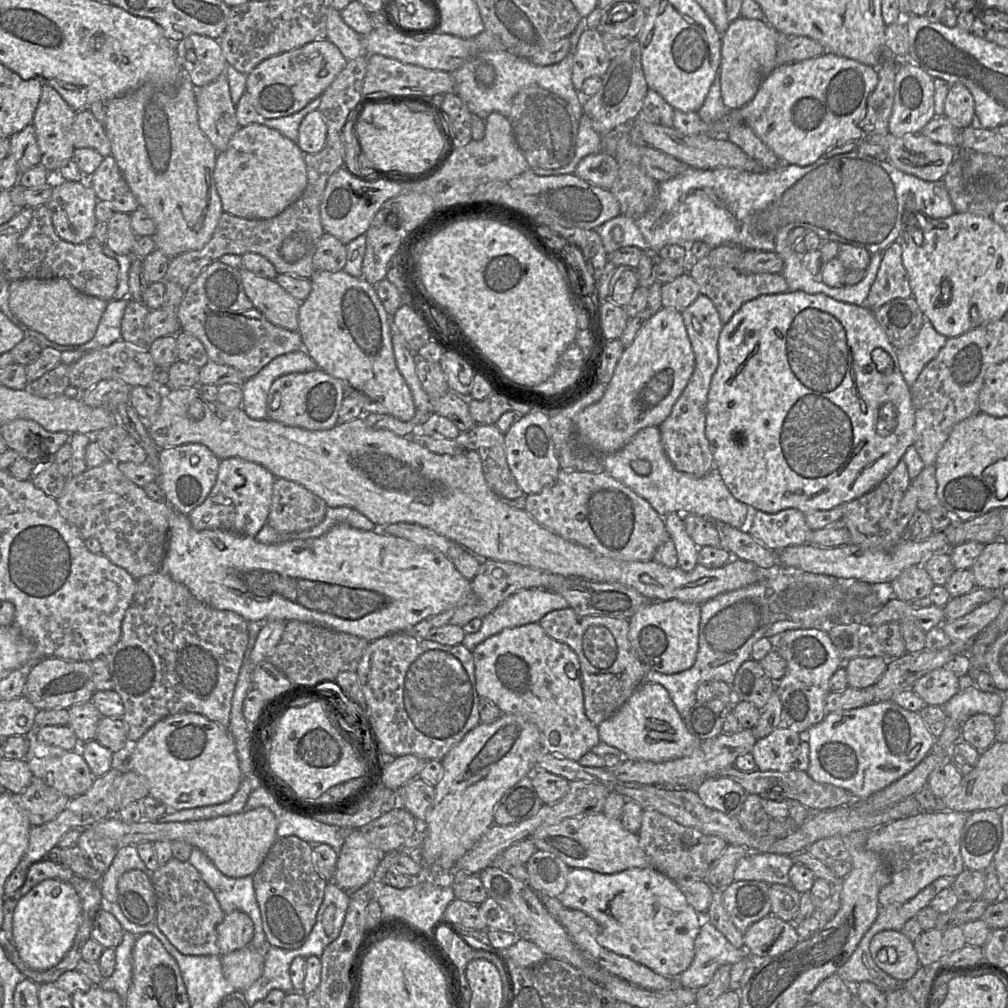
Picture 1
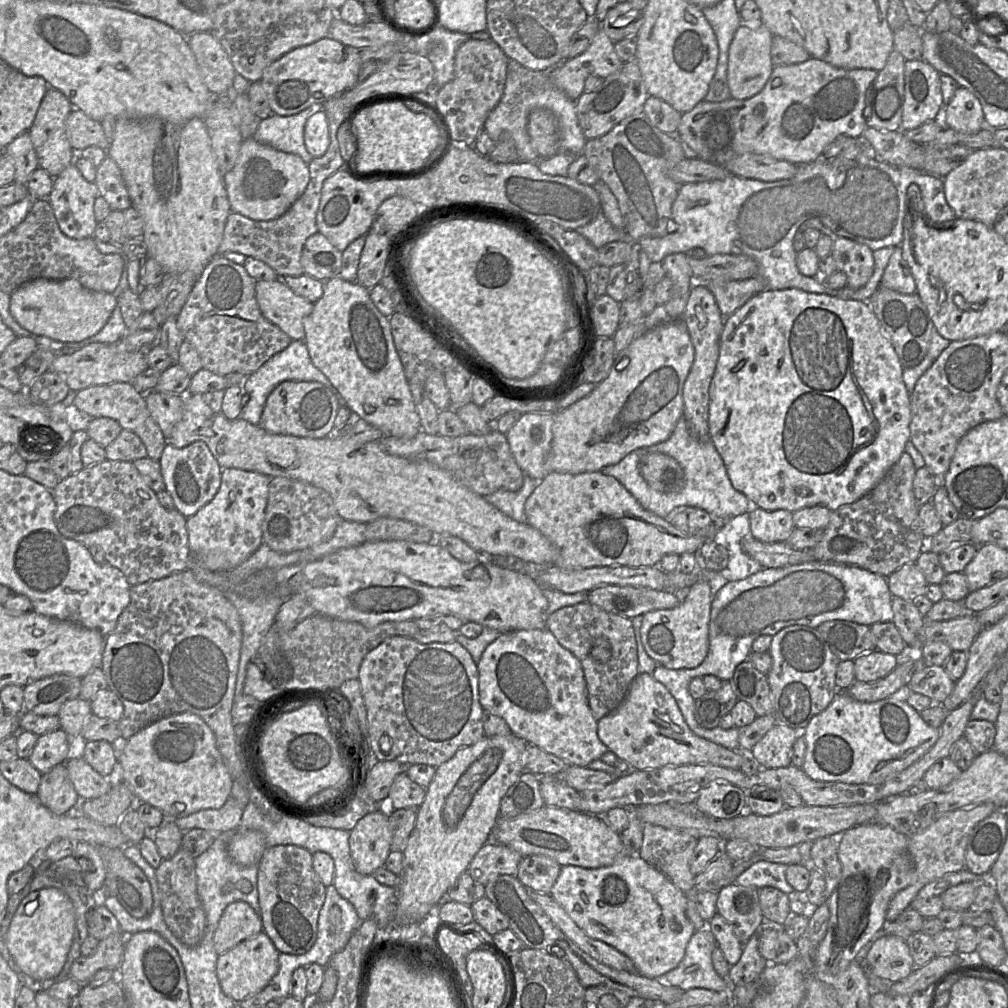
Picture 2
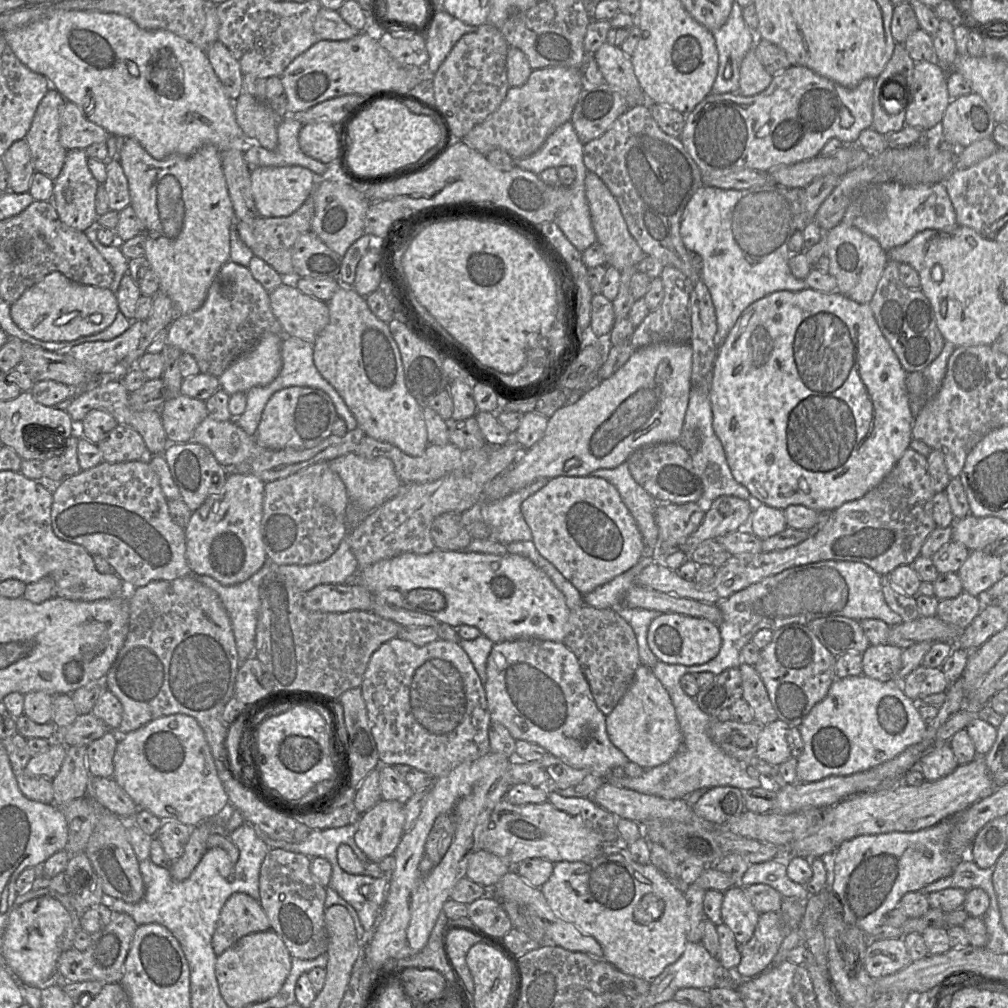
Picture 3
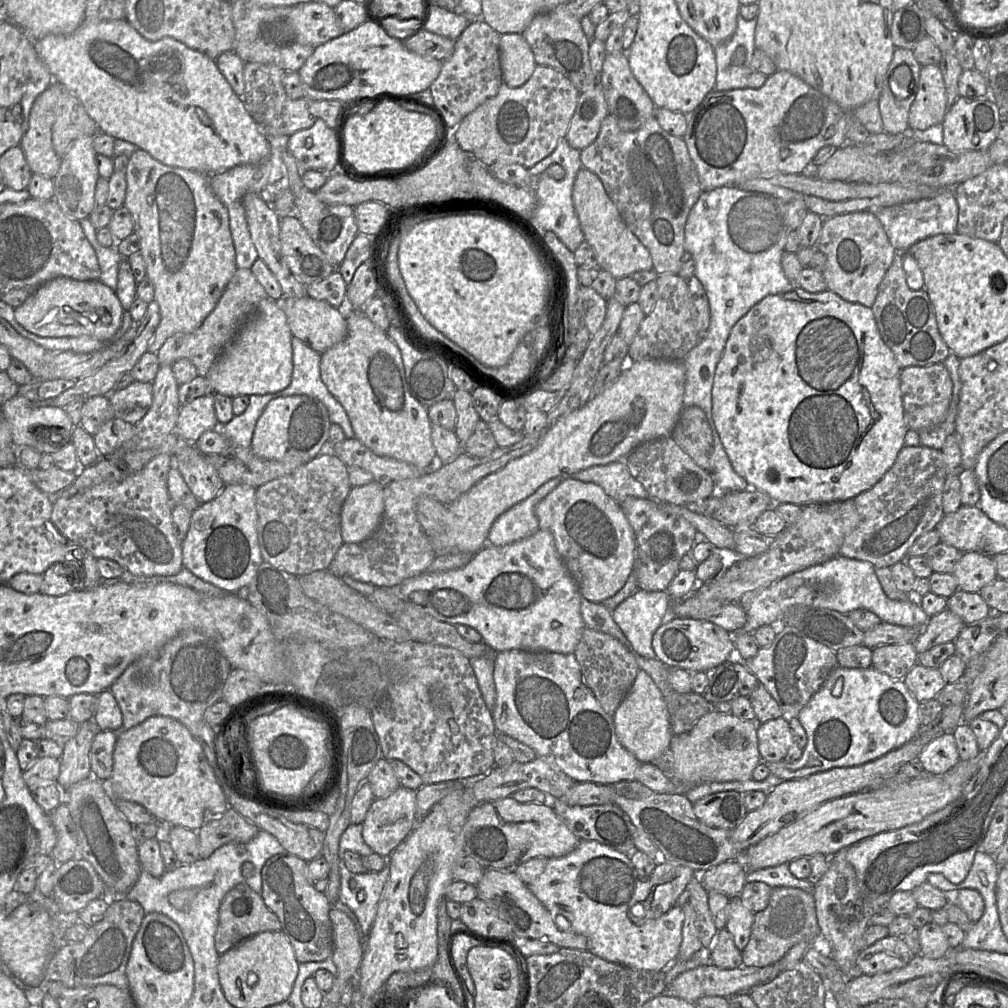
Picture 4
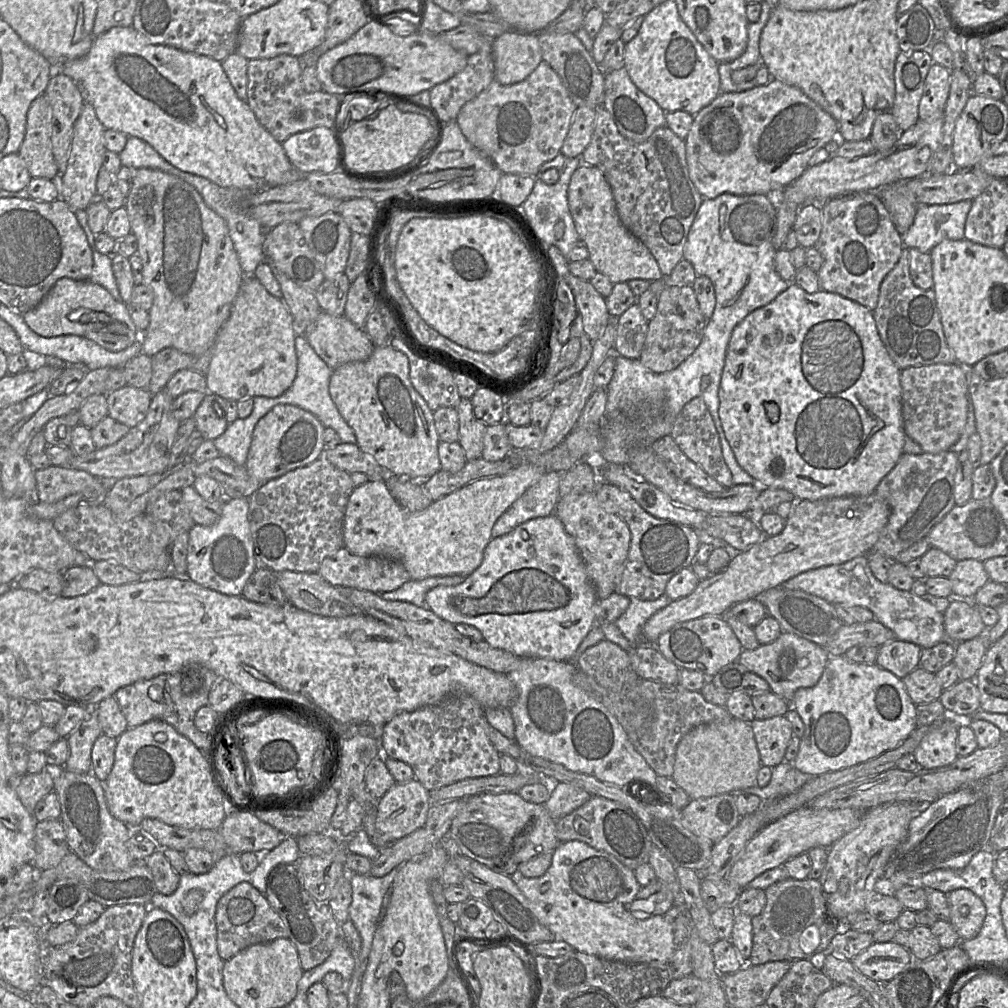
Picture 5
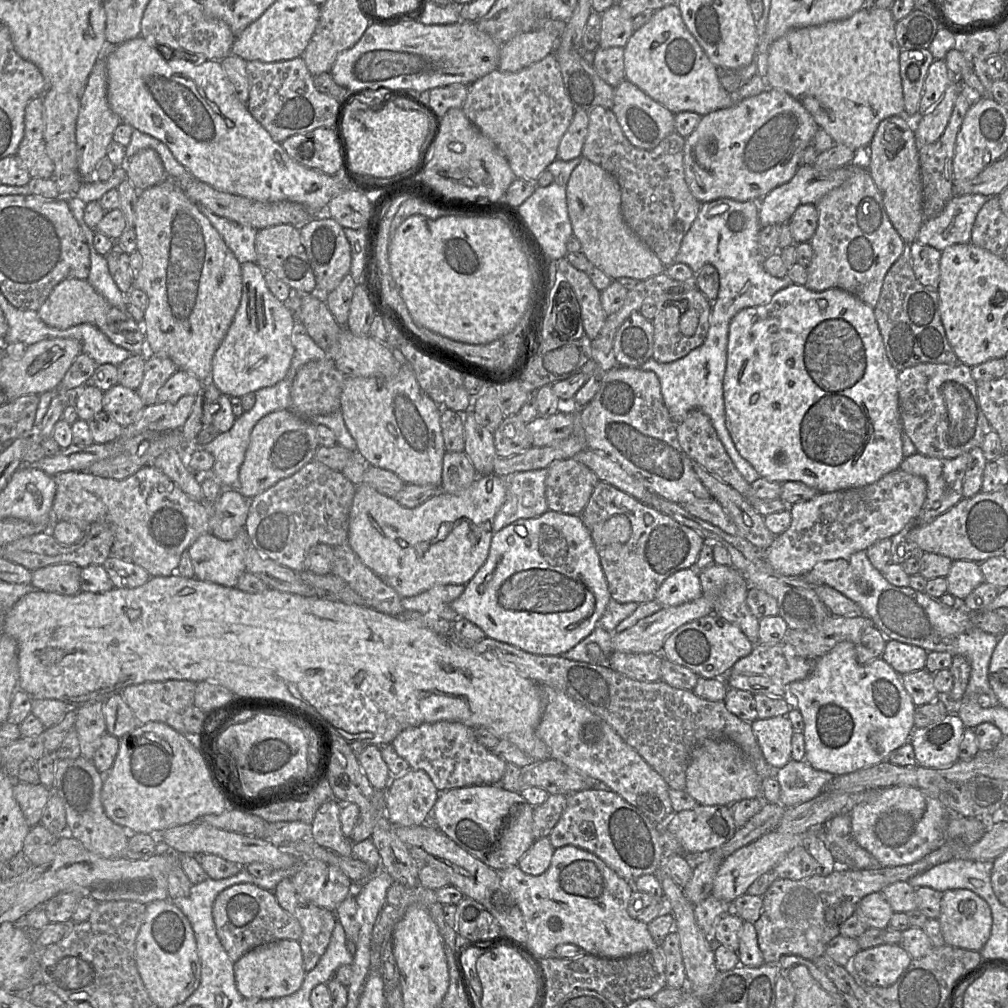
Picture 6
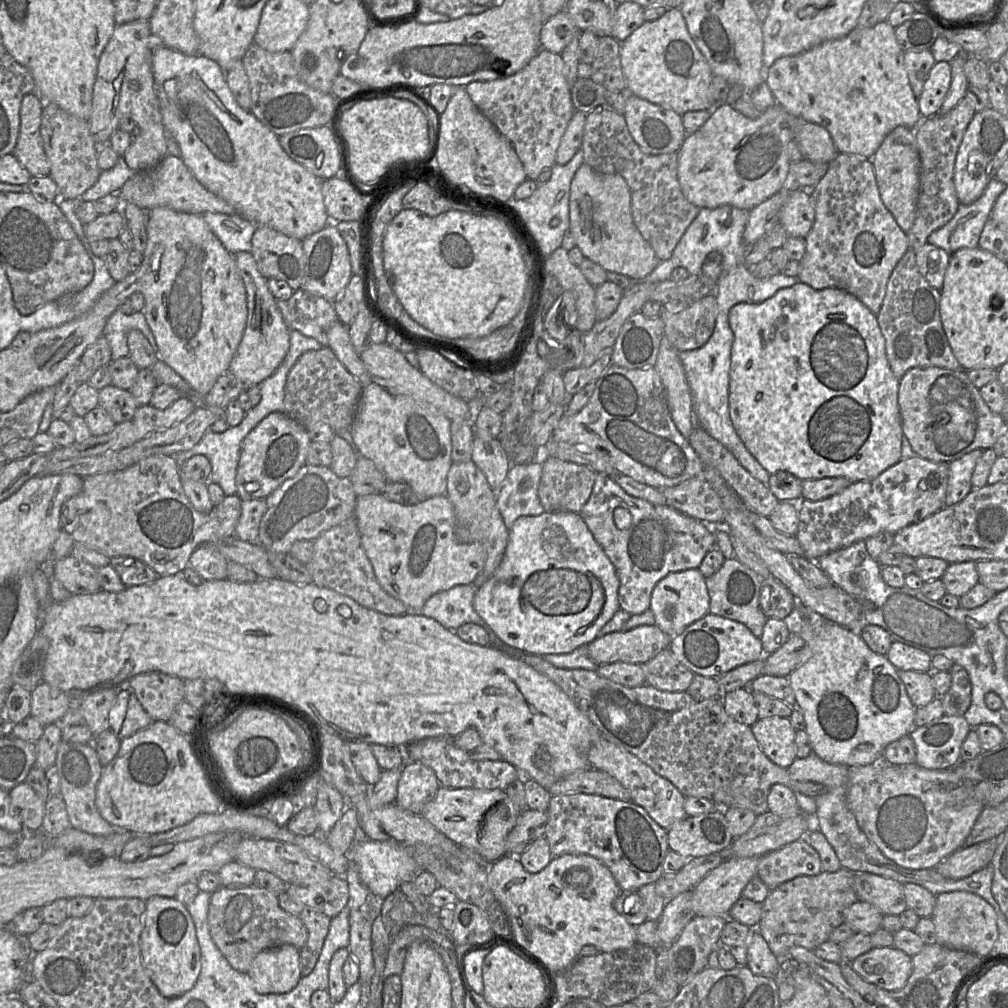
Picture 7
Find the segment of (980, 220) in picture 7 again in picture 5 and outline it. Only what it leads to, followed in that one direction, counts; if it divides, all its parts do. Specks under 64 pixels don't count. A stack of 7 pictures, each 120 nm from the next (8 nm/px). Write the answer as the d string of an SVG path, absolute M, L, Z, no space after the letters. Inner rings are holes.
M973 200L951 204L918 205L913 225L902 235L906 248L930 251L943 240L965 238L965 223Z

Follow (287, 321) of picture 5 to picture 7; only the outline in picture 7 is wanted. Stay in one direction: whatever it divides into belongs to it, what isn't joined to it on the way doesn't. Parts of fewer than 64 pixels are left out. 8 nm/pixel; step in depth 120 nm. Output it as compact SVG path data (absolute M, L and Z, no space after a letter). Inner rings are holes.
M242 251L233 256L247 294L248 317L242 340L230 363L228 373L249 388L259 385L281 365L289 351L290 330L283 320L277 300L268 287L267 279L259 272L251 253Z

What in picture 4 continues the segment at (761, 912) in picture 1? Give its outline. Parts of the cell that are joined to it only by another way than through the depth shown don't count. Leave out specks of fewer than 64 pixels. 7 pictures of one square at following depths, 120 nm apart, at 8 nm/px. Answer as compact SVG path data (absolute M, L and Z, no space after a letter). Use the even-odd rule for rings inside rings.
M740 897L729 900L726 929L732 935L736 947L742 951L749 942L754 914Z

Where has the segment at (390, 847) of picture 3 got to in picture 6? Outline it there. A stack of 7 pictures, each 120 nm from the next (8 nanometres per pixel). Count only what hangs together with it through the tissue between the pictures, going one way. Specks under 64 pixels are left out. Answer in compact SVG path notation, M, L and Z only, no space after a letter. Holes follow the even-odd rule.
M410 769L392 777L386 789L386 816L394 826L432 822L431 813L440 792L423 770Z

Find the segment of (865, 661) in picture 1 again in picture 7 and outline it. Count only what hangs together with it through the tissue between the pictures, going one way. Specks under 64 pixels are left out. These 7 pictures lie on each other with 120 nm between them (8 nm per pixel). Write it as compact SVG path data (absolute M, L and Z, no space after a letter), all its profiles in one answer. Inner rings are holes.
M893 641L885 656L897 670L932 672L932 657L925 651L904 643Z

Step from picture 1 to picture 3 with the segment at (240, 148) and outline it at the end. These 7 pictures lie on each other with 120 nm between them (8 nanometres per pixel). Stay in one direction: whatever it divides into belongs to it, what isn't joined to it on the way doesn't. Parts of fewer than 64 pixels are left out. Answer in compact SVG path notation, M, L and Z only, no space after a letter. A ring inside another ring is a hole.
M302 166L258 167L250 172L251 190L261 217L288 217L297 211L315 186L316 176Z

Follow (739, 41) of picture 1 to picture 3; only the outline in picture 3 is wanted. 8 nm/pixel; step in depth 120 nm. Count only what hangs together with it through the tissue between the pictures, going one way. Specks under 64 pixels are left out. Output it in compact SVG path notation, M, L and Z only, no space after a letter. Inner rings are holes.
M752 49L745 55L740 65L738 93L743 96L757 95L770 85L772 78Z

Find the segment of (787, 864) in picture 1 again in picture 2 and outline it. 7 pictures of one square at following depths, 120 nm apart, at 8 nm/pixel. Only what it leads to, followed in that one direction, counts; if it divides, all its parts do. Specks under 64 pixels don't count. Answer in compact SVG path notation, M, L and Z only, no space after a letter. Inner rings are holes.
M759 860L744 870L735 880L741 886L774 887L789 895L794 891L786 880L788 865Z

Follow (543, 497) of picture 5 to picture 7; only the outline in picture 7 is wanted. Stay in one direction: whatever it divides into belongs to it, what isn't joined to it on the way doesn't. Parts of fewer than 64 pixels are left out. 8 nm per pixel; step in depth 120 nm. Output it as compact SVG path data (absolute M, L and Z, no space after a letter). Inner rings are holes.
M543 461L511 464L507 477L497 490L497 507L508 529L521 516L538 516L545 512L538 487L543 473Z

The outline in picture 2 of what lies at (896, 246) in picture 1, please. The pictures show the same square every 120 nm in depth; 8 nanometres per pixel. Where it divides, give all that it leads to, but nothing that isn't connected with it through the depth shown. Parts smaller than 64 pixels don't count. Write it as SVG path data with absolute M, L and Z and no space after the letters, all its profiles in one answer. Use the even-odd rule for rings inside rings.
M900 246L895 247L880 281L881 287L901 294L916 293L916 283L908 263L902 256Z

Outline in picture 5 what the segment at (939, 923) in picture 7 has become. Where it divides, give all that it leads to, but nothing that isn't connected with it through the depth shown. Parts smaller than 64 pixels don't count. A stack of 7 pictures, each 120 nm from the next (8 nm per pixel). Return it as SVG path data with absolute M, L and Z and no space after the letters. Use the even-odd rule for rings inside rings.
M957 889L947 894L950 904L950 924L960 941L975 938L986 917L986 907L982 900L968 889Z

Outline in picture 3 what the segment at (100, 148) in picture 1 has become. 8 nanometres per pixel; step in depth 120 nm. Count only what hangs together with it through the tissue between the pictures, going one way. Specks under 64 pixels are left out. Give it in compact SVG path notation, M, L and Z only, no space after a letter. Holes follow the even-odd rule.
M66 101L60 118L60 143L67 151L85 150L108 137L108 132L88 120L76 104Z

